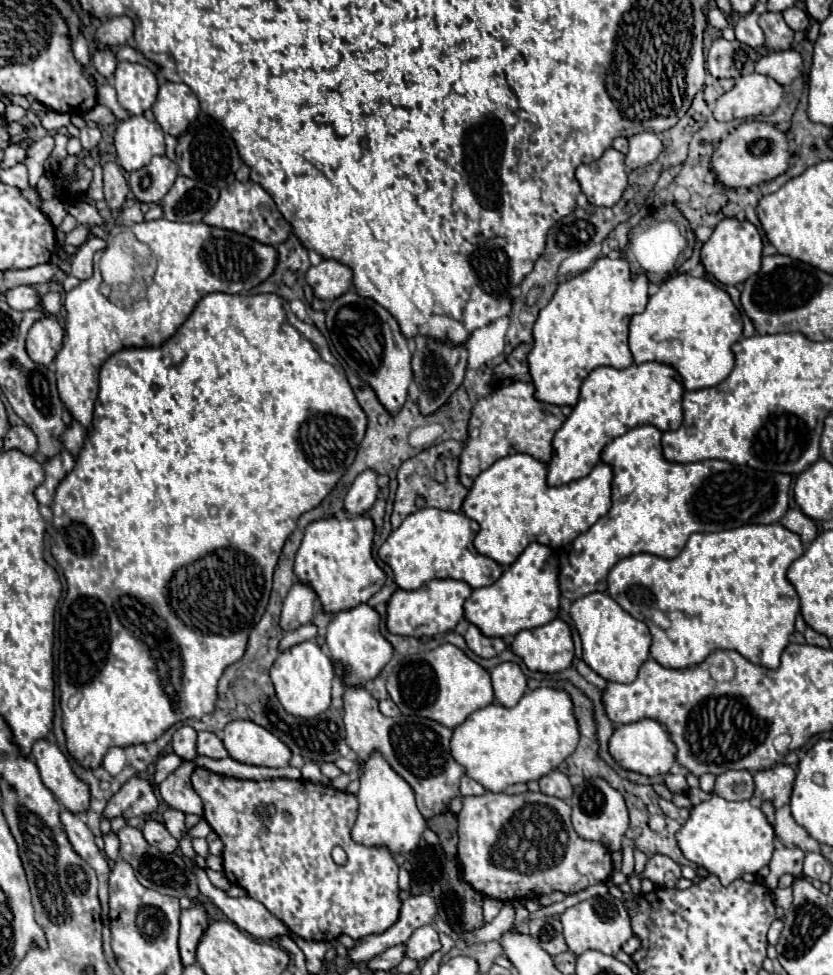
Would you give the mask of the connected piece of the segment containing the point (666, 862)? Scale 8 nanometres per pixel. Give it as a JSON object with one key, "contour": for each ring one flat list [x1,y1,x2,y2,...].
{"contour":[[655,854,647,860,641,878,649,878,657,888,675,888,675,884,681,880,681,866,667,856]]}

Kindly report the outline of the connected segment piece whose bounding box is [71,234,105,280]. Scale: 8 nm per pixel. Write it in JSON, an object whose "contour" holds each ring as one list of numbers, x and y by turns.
{"contour":[[89,236,75,252,73,262,71,262,71,274,79,280,87,280,89,276,93,276,93,256,97,250,105,248,105,240,97,238,97,236]]}

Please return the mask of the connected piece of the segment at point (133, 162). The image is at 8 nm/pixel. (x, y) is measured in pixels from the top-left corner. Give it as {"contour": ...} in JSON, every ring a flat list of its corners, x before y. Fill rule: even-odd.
{"contour":[[131,116,117,124,115,150,123,170,139,170,149,164,153,156,165,154,163,130,157,122,147,120,145,116]]}

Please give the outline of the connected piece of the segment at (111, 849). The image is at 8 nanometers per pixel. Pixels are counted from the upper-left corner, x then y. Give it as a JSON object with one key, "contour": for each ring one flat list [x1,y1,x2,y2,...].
{"contour":[[115,834,105,836,105,854,109,860,117,860,119,858,119,840]]}

